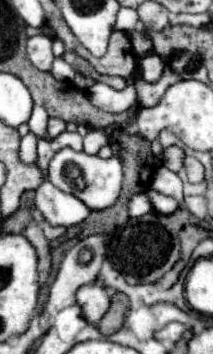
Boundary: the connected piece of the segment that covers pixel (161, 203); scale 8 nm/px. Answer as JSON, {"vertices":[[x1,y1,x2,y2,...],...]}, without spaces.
{"vertices":[[147,190,147,196,149,196,149,200,151,200,151,204,153,204,153,208,159,212,159,214,173,214,175,210,179,210,181,206,179,206,179,202,175,200,175,198,171,198,171,196,165,196,165,194,159,194,157,190]]}

